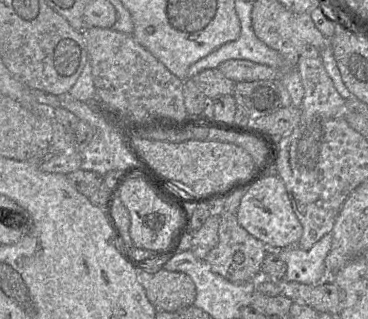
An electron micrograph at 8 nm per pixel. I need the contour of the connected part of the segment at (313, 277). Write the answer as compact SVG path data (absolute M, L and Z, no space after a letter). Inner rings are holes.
M332 233L325 234L309 250L302 250L297 245L280 250L281 259L287 264L284 280L303 284L317 284L325 279L325 259L331 249Z

